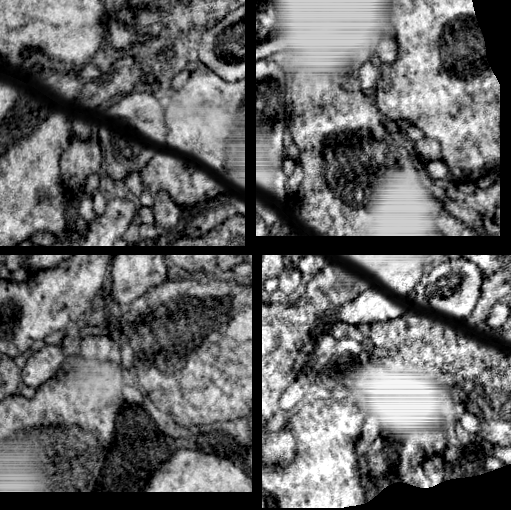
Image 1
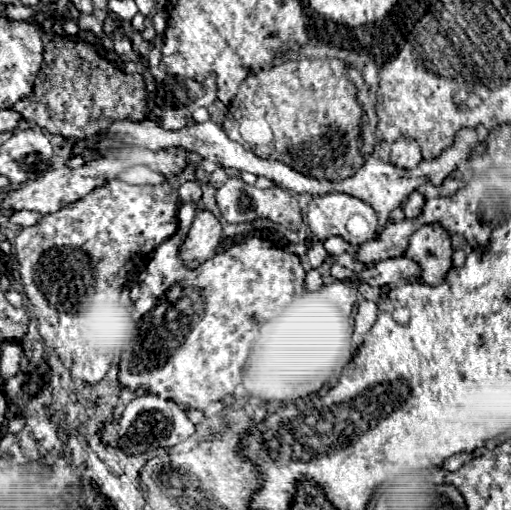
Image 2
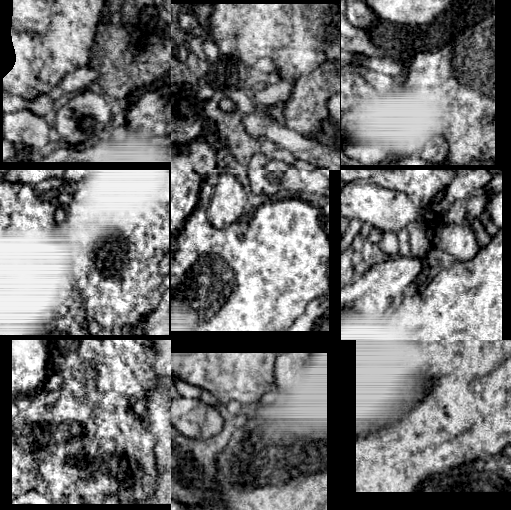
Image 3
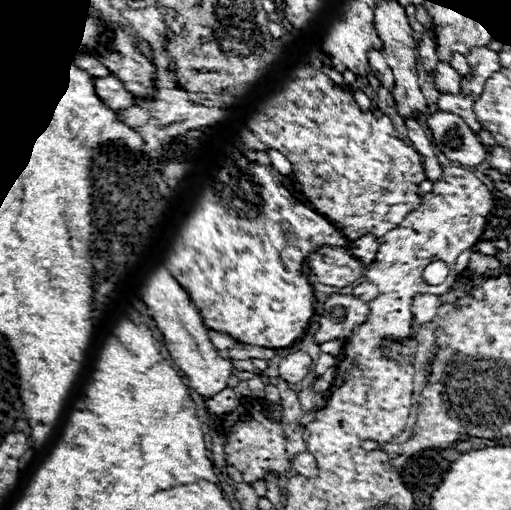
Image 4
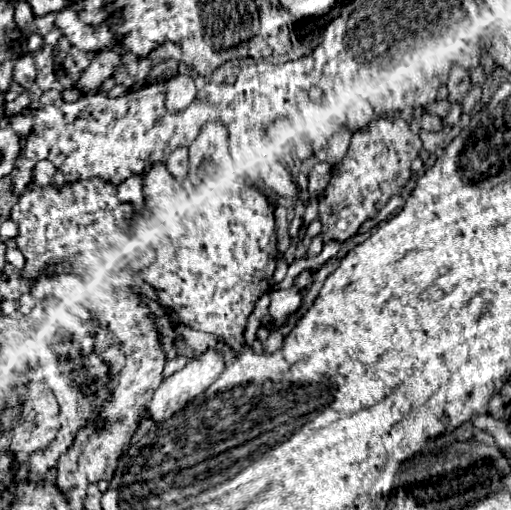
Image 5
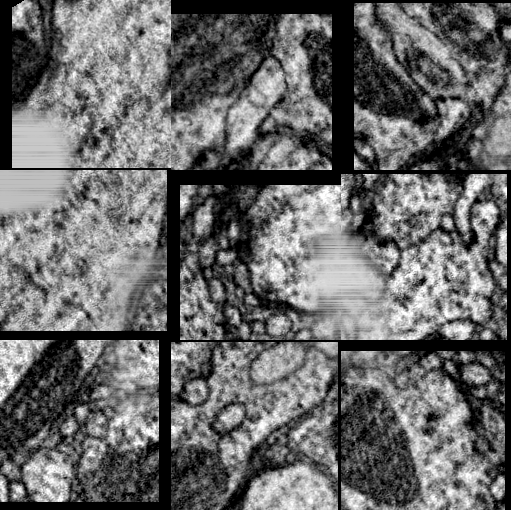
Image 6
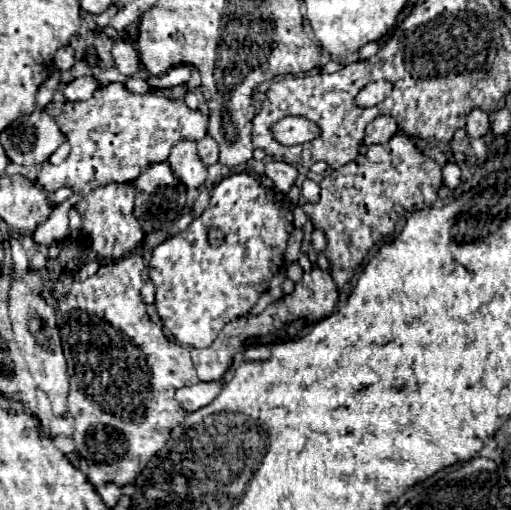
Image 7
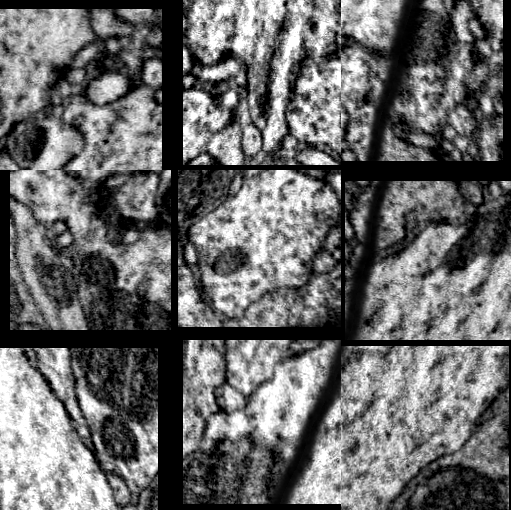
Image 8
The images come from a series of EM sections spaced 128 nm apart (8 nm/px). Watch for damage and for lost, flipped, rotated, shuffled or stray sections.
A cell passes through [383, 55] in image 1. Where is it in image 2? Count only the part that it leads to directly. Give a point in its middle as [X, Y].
[9, 363]

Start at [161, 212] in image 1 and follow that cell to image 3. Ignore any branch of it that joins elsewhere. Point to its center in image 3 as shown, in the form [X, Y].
[387, 210]

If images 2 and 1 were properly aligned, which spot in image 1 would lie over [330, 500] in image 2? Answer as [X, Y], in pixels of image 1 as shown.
[49, 41]

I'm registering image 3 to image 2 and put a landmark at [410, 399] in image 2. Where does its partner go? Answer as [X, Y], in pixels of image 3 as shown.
[458, 384]

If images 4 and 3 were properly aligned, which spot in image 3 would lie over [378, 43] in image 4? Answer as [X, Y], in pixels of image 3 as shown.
[17, 196]

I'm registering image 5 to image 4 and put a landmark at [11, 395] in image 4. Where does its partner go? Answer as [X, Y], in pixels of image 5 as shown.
[428, 454]

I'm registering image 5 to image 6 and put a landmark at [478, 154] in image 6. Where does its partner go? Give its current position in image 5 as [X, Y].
[23, 248]

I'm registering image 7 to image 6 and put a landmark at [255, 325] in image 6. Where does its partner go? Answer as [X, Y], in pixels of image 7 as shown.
[303, 184]

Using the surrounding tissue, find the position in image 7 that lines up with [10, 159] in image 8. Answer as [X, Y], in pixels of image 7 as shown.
[8, 149]

